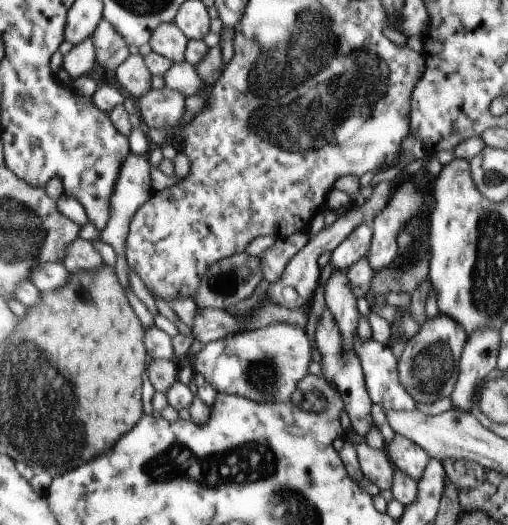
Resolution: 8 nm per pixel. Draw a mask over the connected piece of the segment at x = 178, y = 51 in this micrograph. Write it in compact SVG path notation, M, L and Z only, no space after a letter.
M174 21L160 24L152 34L149 44L152 50L169 57L175 64L186 60L188 42L188 37Z

